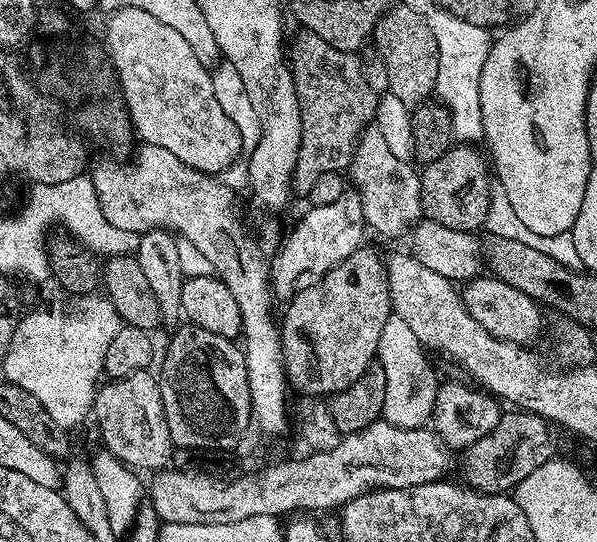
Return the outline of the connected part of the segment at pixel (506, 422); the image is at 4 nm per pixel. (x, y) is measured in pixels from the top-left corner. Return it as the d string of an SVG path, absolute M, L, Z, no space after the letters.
M500 412L497 427L493 427L489 435L481 435L481 439L477 439L477 443L468 449L462 450L462 484L477 493L507 493L514 490L525 475L533 475L541 463L549 463L556 456L555 437L551 432L551 422L536 413Z

